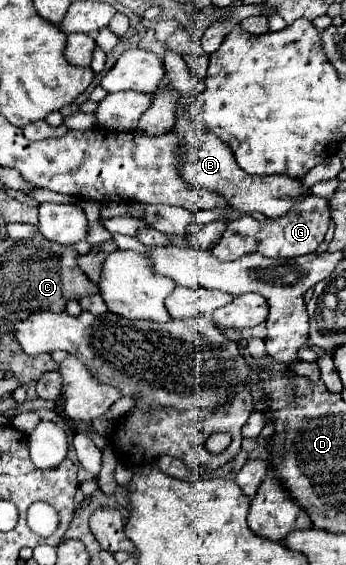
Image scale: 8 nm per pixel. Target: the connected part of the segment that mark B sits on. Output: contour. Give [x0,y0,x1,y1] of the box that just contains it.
[172,115,310,219]

